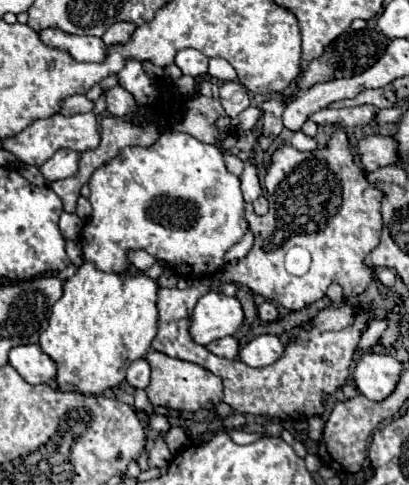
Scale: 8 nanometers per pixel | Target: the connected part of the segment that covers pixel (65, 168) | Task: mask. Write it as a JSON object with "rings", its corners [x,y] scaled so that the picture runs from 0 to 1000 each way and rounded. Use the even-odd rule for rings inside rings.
{"rings":[[[147,305],[112,338],[103,338],[98,351],[117,371],[152,371],[152,367],[186,359],[191,330],[196,330],[196,313]]]}

